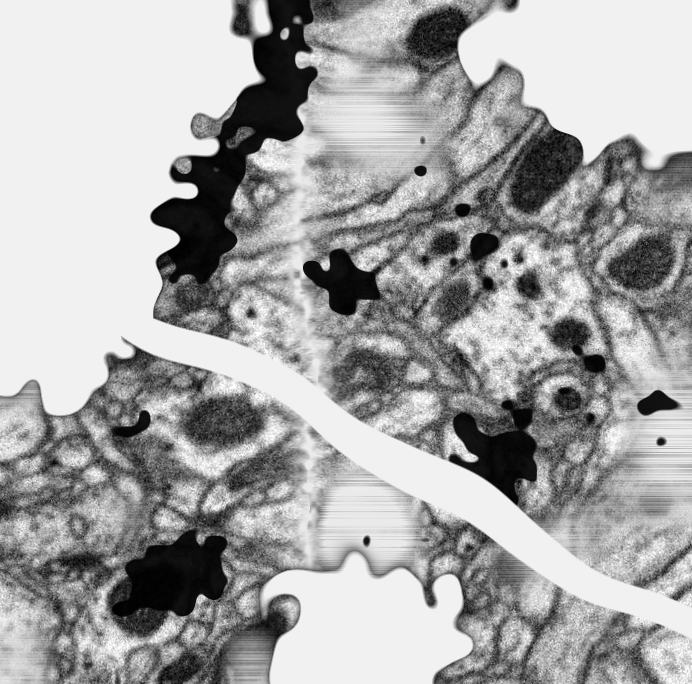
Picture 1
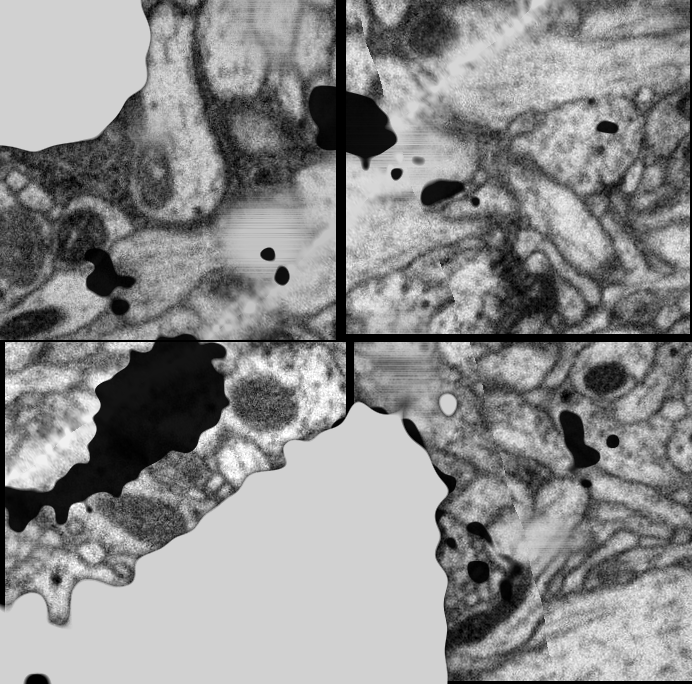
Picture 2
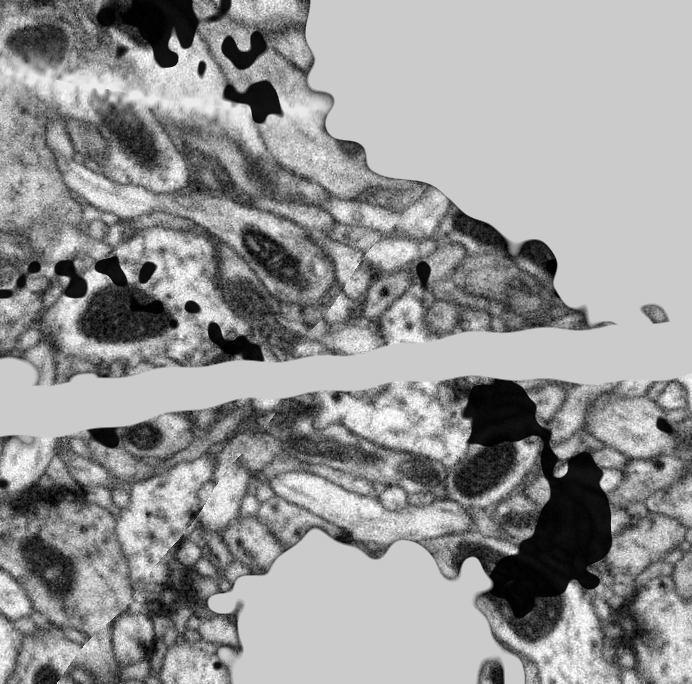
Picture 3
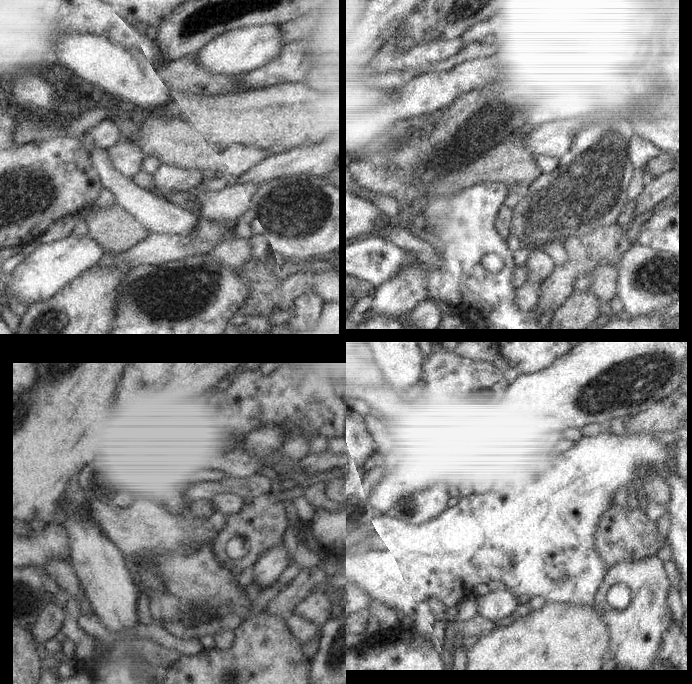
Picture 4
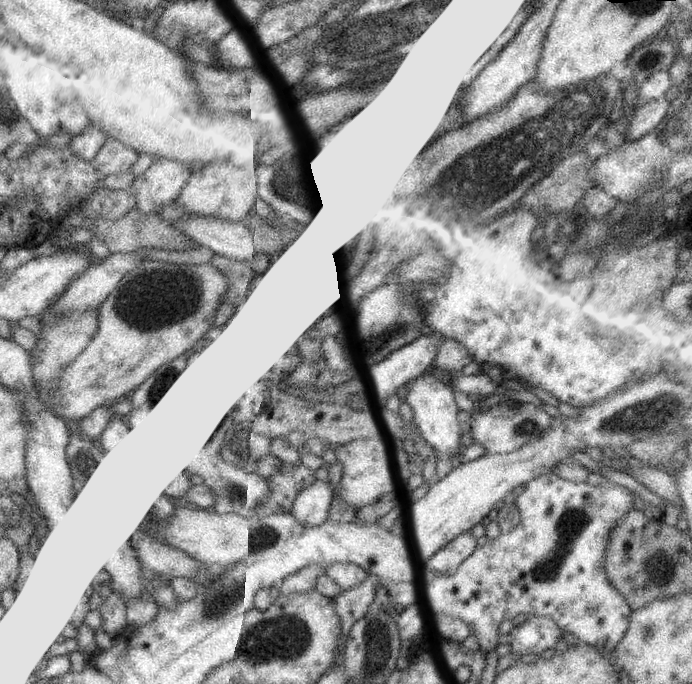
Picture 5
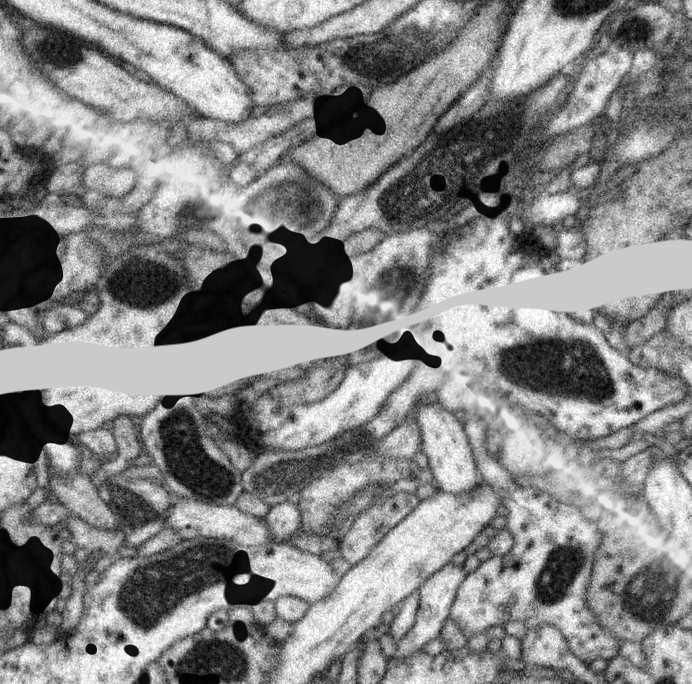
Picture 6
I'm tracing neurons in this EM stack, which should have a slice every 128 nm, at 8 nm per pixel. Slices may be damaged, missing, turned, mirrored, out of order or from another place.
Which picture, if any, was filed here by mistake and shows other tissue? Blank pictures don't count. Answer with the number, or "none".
none

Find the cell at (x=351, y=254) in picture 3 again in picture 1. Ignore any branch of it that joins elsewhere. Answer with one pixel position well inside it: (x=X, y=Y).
(x=366, y=261)

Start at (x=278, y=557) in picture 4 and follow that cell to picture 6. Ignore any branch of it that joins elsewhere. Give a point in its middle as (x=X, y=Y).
(x=283, y=521)

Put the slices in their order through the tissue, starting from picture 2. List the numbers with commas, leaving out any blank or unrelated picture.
2, 1, 3, 6, 5, 4

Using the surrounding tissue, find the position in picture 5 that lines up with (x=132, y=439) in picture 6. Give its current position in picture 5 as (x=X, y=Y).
(x=114, y=420)

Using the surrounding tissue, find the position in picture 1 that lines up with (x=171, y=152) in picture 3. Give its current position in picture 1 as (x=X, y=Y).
(x=522, y=162)

